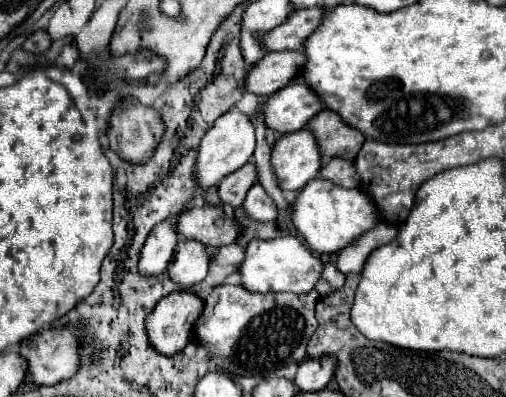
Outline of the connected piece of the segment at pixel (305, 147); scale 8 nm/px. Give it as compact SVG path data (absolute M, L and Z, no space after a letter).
M303 128L277 140L273 146L271 164L281 190L301 190L307 182L317 178L319 168L323 166L323 156L315 136Z

